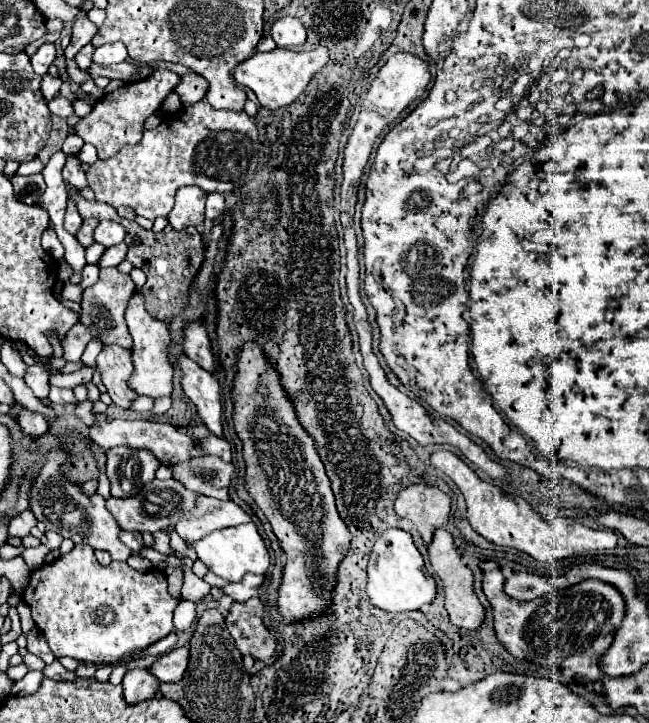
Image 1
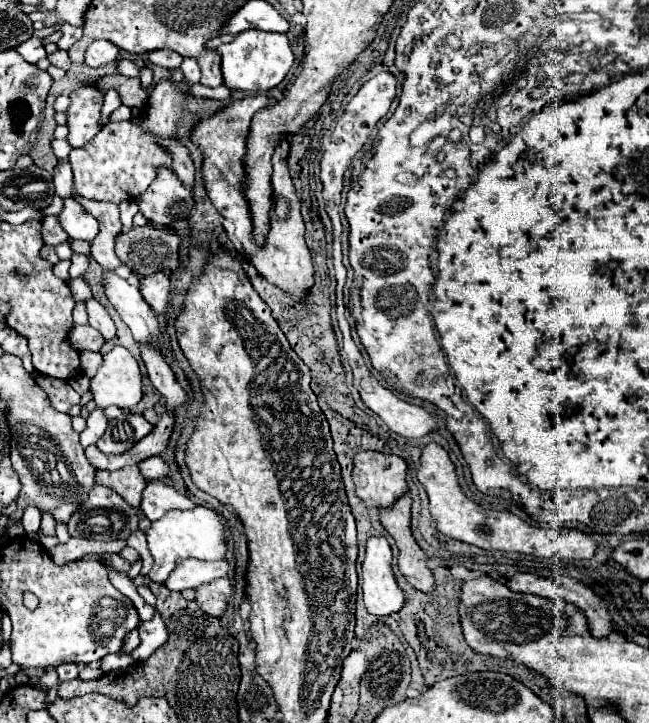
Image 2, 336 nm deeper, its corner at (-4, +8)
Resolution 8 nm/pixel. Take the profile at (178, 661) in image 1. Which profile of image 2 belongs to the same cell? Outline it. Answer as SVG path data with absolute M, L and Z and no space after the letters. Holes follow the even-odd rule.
M117 652L117 654L107 654L107 658L101 658L101 670L103 672L111 672L111 670L119 670L119 668L127 668L131 666L135 660L125 654L125 652Z

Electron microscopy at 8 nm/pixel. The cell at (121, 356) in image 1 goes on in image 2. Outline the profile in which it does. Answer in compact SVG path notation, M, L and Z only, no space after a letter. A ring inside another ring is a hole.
M89 300L89 302L85 302L85 306L87 306L87 316L89 316L89 324L93 326L93 328L97 328L101 334L103 334L103 338L105 340L111 340L113 336L115 336L115 324L113 324L113 320L111 320L111 316L107 314L107 310L105 310L102 304L99 304L97 300Z

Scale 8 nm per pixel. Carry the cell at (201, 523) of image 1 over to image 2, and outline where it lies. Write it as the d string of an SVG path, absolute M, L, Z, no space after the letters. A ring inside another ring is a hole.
M147 480L143 494L141 494L141 508L149 520L161 518L167 510L189 510L197 504L193 504L185 494L175 492L169 484L159 480Z

